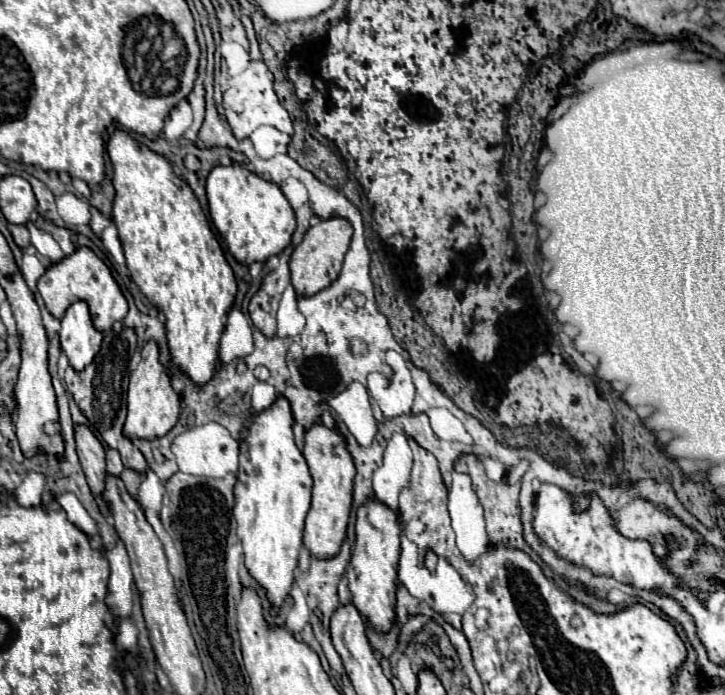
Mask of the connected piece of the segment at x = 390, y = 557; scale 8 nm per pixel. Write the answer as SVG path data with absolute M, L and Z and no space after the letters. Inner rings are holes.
M376 497L368 499L358 507L356 517L356 541L352 549L352 559L346 567L346 575L350 581L350 595L356 609L368 617L376 631L384 633L390 629L394 619L394 603L396 603L396 567L400 557L400 535L402 525L398 513L380 503Z

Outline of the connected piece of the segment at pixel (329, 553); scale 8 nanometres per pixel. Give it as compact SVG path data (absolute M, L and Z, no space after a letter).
M316 421L310 429L304 431L304 459L310 467L310 475L314 479L312 487L312 505L304 525L304 545L310 555L328 559L334 557L340 549L340 543L346 535L350 505L352 505L352 481L354 481L354 463L352 455L346 449L346 439L338 429L328 429L320 421Z

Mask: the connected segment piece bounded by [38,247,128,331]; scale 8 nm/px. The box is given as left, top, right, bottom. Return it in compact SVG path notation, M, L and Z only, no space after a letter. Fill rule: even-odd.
M90 247L76 249L72 255L64 257L62 261L52 263L46 269L46 275L40 277L38 291L46 303L46 309L54 317L62 317L68 305L72 305L78 299L84 299L90 305L90 315L92 315L94 327L98 331L108 329L114 321L124 319L128 313L128 301L122 295L116 279L112 277L112 273L108 269L108 265Z

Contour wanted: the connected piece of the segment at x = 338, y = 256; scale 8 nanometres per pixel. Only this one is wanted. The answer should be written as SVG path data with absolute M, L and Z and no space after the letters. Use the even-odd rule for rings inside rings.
M330 217L306 231L302 243L290 255L292 287L296 289L298 295L314 295L320 289L328 287L338 277L350 239L352 239L352 225L344 217Z

